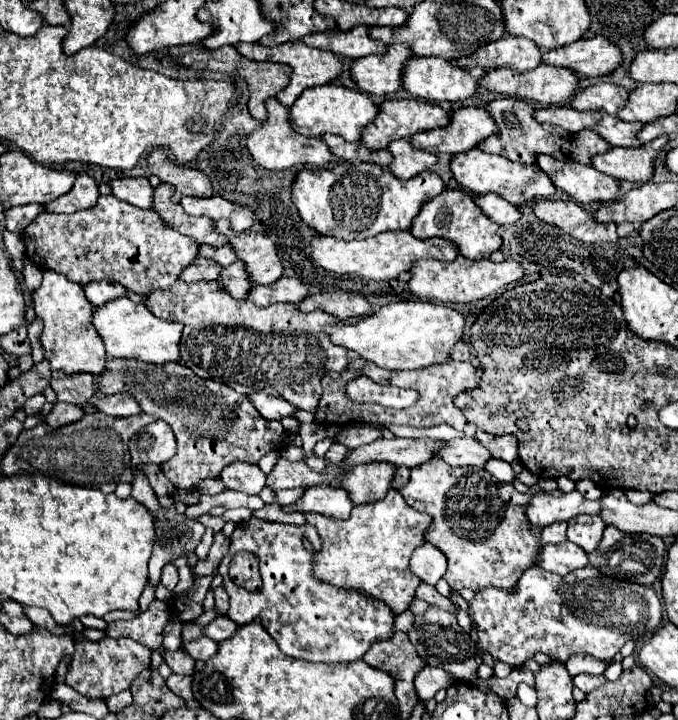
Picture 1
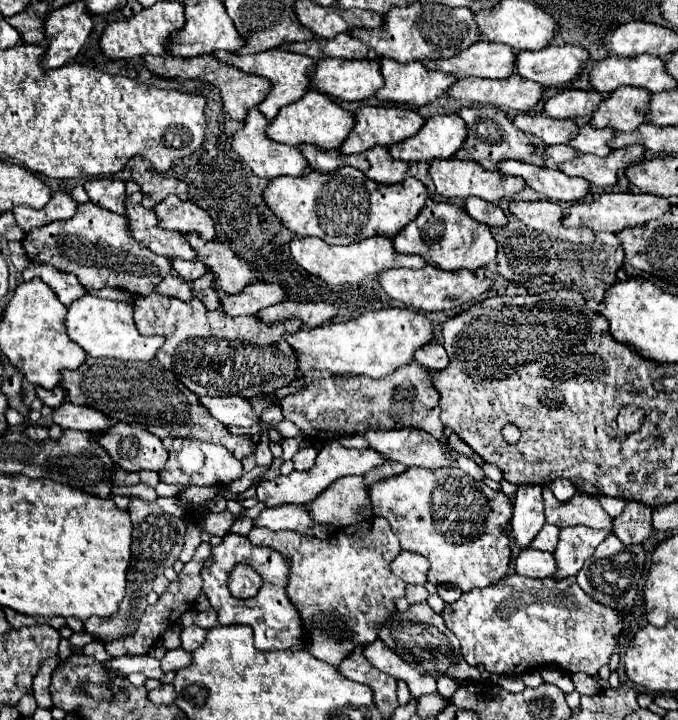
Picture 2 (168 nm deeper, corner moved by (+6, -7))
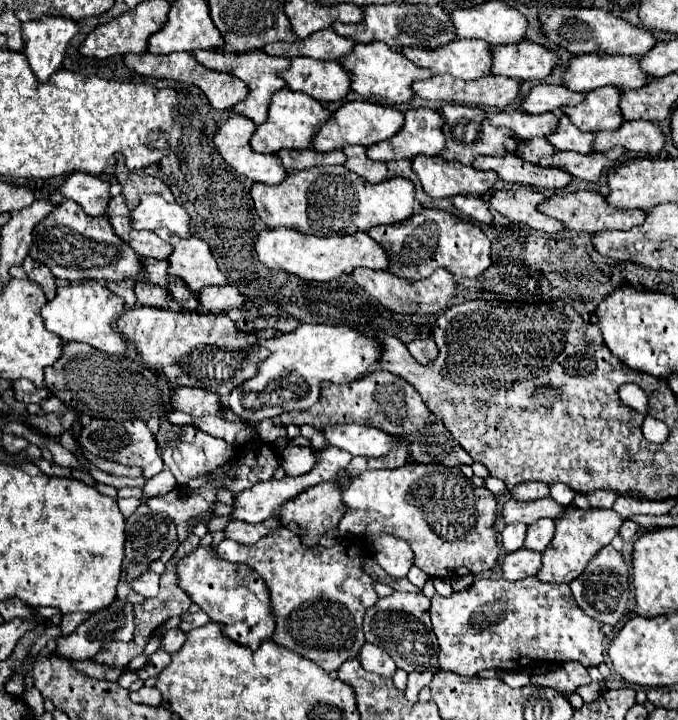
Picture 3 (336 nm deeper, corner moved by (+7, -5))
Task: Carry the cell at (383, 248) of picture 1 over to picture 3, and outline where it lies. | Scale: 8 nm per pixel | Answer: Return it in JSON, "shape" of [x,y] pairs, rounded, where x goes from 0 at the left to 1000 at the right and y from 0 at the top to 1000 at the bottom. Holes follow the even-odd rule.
{"shape":[[[404,317],[404,319],[389,319],[381,325],[378,350],[381,350],[381,361],[395,375],[431,378],[454,392],[481,392],[481,389],[499,386],[504,381],[516,381],[522,372],[531,372],[531,369],[555,372],[555,375],[569,375],[569,369],[572,369],[569,350],[540,322],[469,331],[469,328],[445,325],[431,317]]]}

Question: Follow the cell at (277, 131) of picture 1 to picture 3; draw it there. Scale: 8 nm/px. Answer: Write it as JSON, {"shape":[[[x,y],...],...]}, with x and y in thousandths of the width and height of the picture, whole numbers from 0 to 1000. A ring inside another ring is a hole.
{"shape":[[[339,158],[339,164],[324,175],[324,181],[316,186],[316,203],[322,208],[322,214],[333,222],[333,228],[348,236],[348,242],[363,244],[375,253],[389,253],[389,256],[410,256],[422,247],[422,236],[419,231],[410,225],[407,214],[381,214],[375,208],[369,208],[369,192],[375,186],[378,175],[366,167],[357,164],[354,158]]]}

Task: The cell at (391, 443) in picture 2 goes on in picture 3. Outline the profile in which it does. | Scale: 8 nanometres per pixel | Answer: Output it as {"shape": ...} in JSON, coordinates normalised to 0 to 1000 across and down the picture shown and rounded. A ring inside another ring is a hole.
{"shape":[[[531,589],[478,592],[475,606],[484,614],[484,619],[496,619],[501,625],[516,628],[519,633],[540,633],[540,636],[563,636],[587,611],[563,597]]]}

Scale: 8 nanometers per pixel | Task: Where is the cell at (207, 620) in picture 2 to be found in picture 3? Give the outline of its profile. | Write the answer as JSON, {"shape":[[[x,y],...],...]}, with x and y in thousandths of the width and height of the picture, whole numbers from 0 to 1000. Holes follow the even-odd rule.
{"shape":[[[274,850],[274,853],[268,853],[268,861],[265,861],[263,872],[265,872],[265,875],[271,875],[271,878],[277,878],[277,875],[283,875],[283,872],[301,869],[304,864],[307,864],[307,856],[304,856],[301,850],[289,850],[289,853]]]}

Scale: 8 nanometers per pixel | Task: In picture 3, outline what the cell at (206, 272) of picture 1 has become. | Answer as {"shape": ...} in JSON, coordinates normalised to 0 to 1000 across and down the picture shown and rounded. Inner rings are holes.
{"shape":[[[206,392],[198,397],[198,408],[206,425],[230,425],[230,428],[251,428],[254,414],[248,411],[248,403],[239,397],[227,397],[221,392]]]}

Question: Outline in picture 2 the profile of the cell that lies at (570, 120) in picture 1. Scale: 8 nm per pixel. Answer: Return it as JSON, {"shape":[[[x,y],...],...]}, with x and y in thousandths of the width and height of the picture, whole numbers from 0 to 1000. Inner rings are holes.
{"shape":[[[763,158],[757,164],[757,172],[777,186],[795,189],[810,203],[833,200],[845,194],[845,189],[851,189],[854,183],[854,175],[848,172],[848,167],[819,167],[804,158],[789,158],[789,161]]]}

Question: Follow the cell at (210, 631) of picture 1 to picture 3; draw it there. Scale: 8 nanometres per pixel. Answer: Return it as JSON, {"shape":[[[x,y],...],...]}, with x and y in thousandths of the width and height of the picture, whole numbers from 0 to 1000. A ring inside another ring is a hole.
{"shape":[[[248,875],[242,883],[239,883],[239,892],[236,892],[236,900],[245,903],[248,908],[257,908],[268,900],[268,894],[274,892],[274,881],[268,875]]]}

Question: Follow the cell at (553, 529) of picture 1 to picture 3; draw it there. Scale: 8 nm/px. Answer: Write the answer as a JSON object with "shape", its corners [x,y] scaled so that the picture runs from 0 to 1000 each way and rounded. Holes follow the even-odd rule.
{"shape":[[[802,719],[802,722],[779,731],[773,761],[802,767],[805,758],[814,753],[814,744],[817,744],[817,725],[811,719]]]}

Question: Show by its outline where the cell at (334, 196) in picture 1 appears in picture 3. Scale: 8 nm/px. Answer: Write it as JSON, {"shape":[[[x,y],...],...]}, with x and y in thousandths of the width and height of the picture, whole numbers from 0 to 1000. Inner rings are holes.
{"shape":[[[466,231],[431,239],[407,258],[372,256],[369,272],[378,297],[395,317],[434,317],[463,328],[510,328],[540,322],[560,311],[587,311],[608,297],[611,256],[599,247],[578,247],[560,256],[537,253],[507,231]]]}

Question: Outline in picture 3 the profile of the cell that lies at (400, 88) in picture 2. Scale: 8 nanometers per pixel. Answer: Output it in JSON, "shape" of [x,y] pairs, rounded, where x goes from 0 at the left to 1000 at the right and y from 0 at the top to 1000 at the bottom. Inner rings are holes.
{"shape":[[[543,58],[543,61],[525,61],[522,69],[516,75],[510,75],[501,83],[504,94],[510,94],[510,100],[516,100],[516,122],[522,128],[528,128],[537,139],[546,142],[560,142],[569,147],[584,147],[593,142],[602,142],[611,128],[608,128],[608,114],[611,111],[628,111],[631,106],[637,106],[634,97],[619,94],[619,92],[608,92],[605,83],[599,83],[590,72],[572,67],[566,58]]]}

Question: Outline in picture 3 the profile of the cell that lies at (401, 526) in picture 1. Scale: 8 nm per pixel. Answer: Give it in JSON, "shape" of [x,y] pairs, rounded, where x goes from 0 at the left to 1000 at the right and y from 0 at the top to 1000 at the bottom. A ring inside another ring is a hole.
{"shape":[[[419,731],[369,758],[357,758],[345,750],[327,750],[322,758],[324,775],[336,781],[357,781],[389,803],[401,831],[401,856],[407,858],[407,875],[401,881],[401,892],[431,906],[440,906],[442,911],[466,919],[487,936],[496,933],[513,914],[528,911],[531,900],[537,897],[537,881],[534,881],[537,850],[558,833],[549,803],[534,794],[534,767],[537,764],[528,747],[504,747],[504,753],[499,753],[490,761],[478,758],[451,761],[442,753],[442,744]]]}

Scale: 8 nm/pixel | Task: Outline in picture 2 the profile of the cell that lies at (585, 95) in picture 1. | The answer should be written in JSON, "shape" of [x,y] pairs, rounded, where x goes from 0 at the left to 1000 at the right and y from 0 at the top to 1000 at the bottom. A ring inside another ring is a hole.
{"shape":[[[830,125],[804,142],[804,158],[813,164],[866,164],[886,144],[886,131],[875,125]]]}

